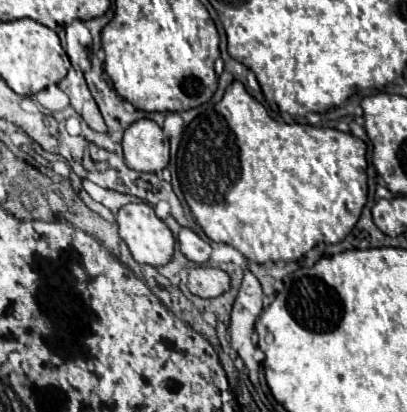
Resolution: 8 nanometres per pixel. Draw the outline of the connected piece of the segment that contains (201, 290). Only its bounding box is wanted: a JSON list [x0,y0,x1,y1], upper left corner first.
[186,267,230,297]

